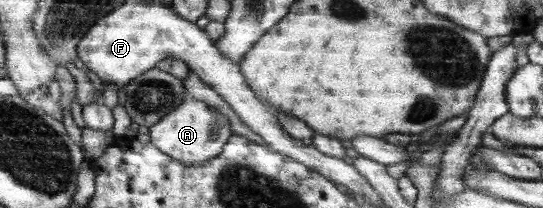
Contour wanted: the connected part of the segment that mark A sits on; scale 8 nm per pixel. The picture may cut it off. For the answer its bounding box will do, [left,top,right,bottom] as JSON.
[149,95,233,165]

